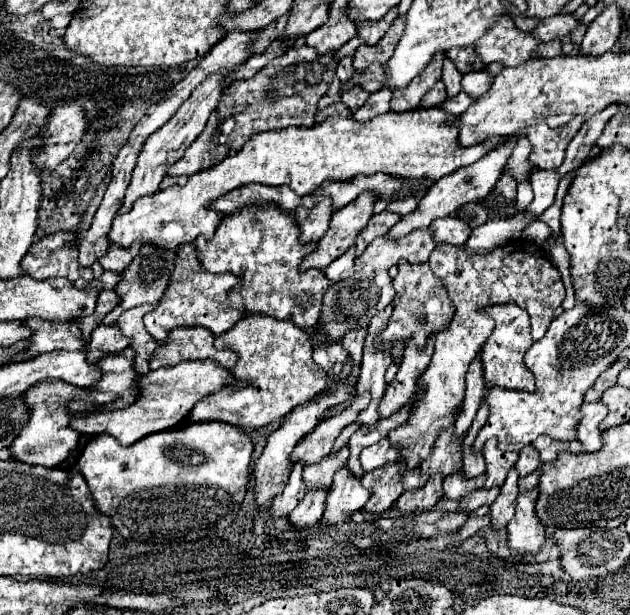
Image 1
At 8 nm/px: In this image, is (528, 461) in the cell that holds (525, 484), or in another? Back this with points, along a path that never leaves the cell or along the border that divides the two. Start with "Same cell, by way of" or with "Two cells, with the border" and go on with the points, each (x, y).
Two cells, with the border (520, 478), (527, 477), (527, 474), (531, 474), (531, 472), (540, 469)

